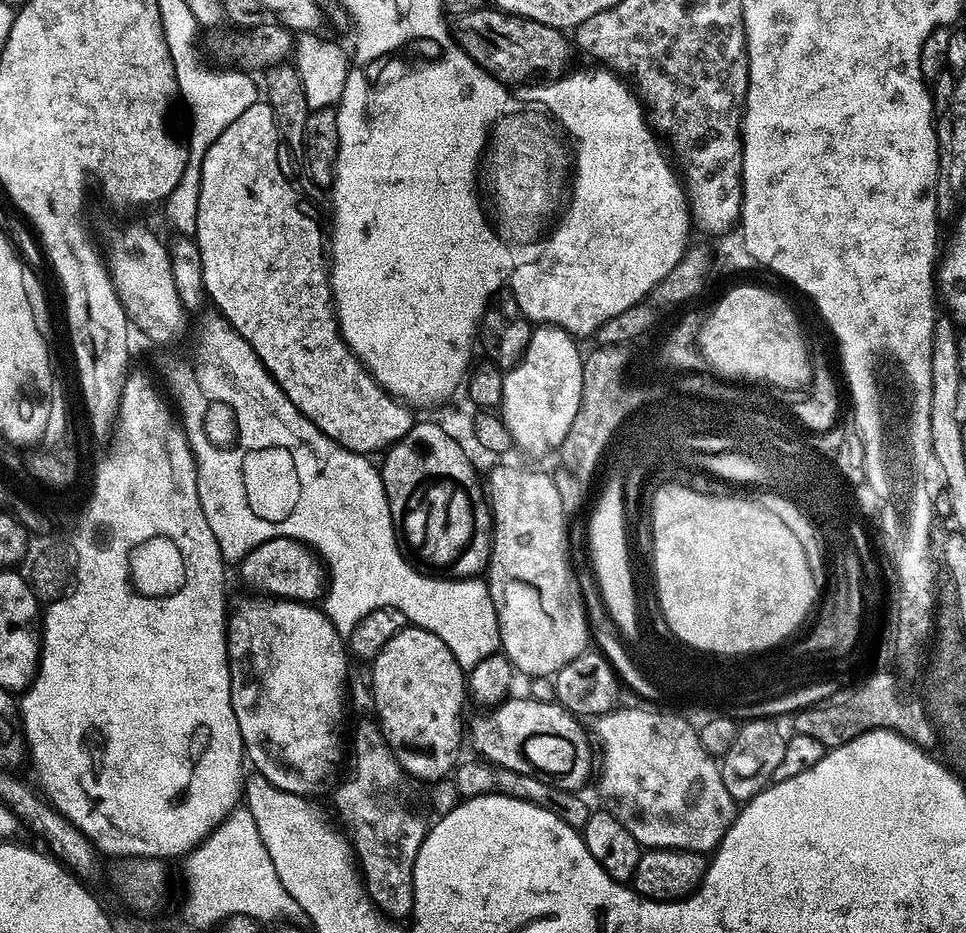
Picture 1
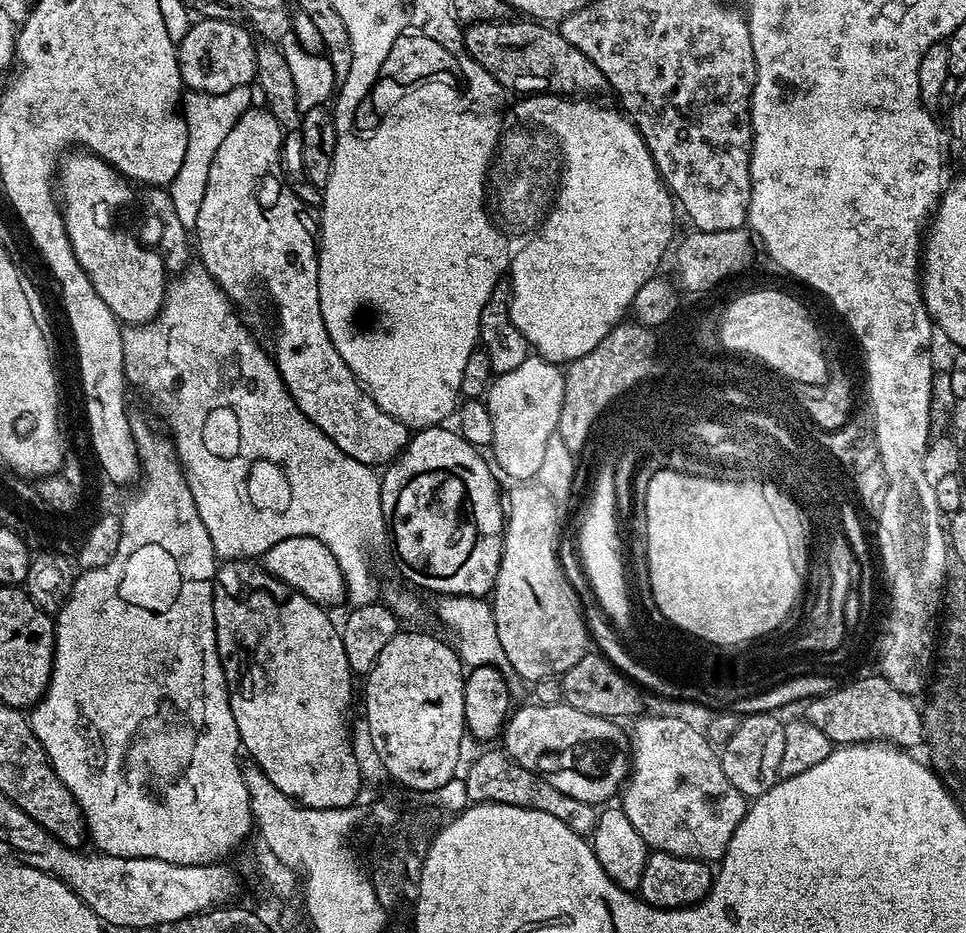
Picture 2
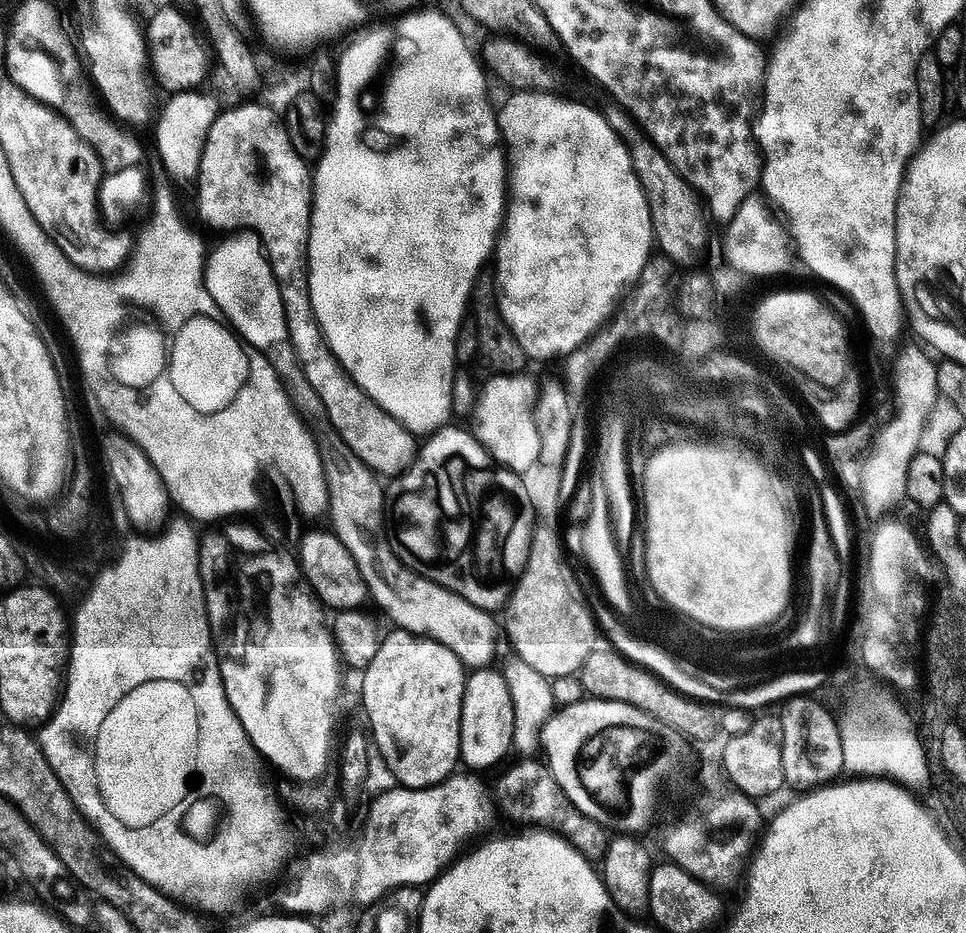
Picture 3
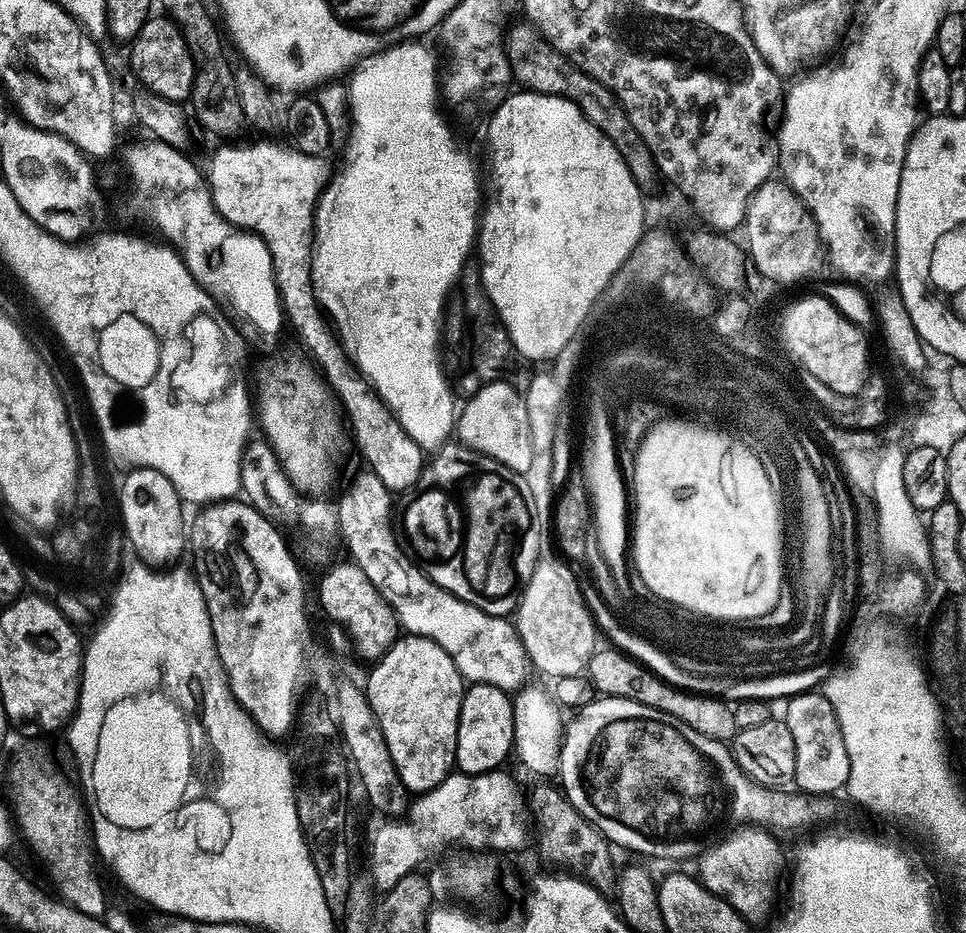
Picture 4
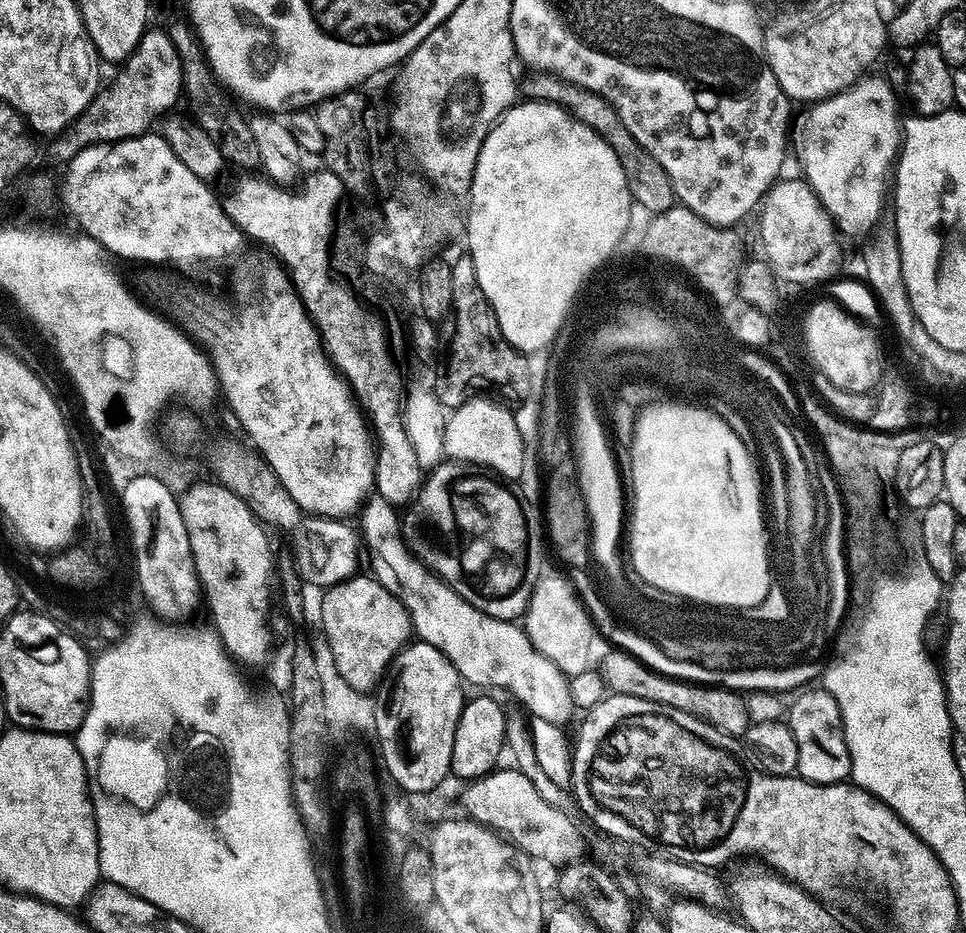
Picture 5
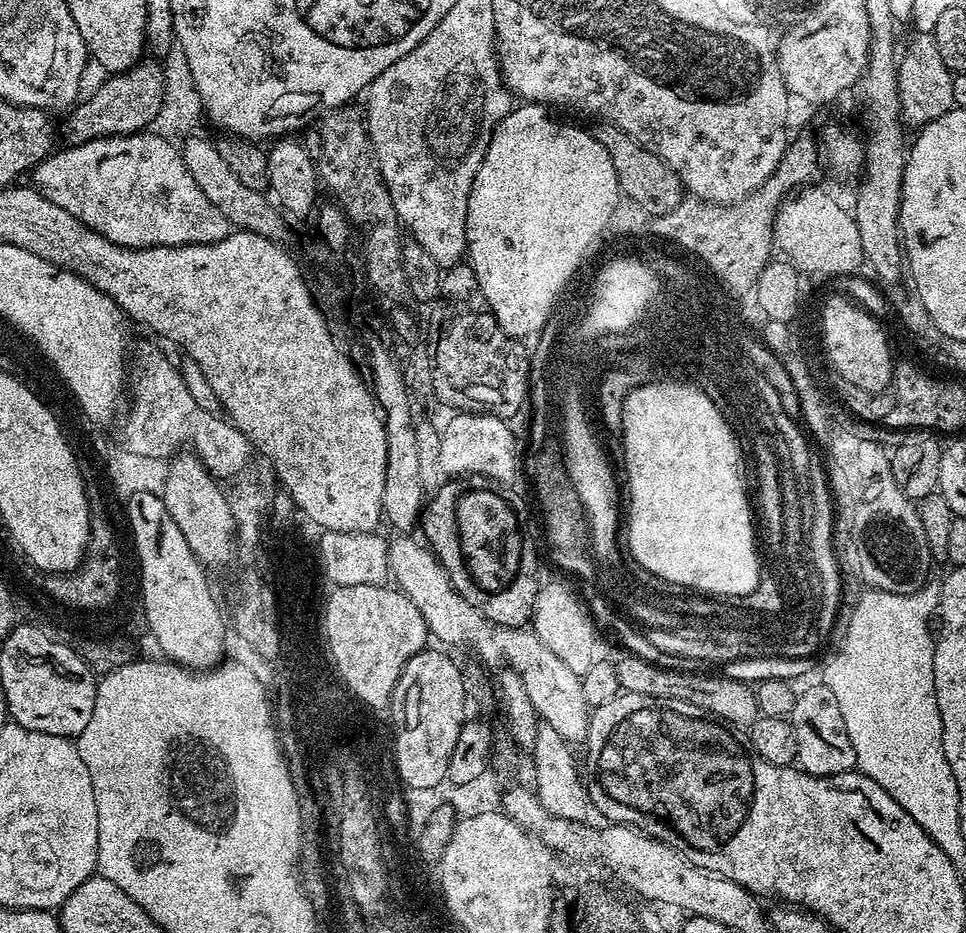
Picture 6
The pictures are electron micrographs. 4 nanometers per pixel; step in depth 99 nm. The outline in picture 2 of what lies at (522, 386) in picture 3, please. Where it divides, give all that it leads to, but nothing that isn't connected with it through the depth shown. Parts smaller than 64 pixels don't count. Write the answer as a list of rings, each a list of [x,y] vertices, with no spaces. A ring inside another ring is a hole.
[[[530,354],[522,362],[522,366],[514,366],[508,372],[499,373],[496,381],[488,388],[486,405],[489,410],[490,422],[493,423],[493,440],[490,452],[496,455],[495,463],[500,463],[499,471],[513,476],[513,481],[528,482],[537,474],[542,463],[542,454],[546,452],[547,439],[557,431],[559,415],[562,414],[564,404],[564,375],[557,365],[542,356]]]

